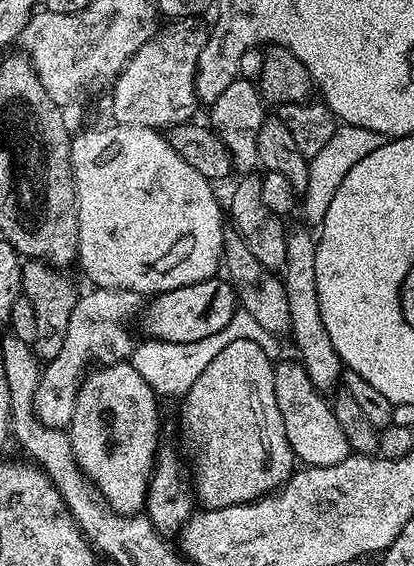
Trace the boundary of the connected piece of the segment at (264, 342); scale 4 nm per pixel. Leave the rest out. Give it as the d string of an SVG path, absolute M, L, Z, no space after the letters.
M240 308L235 312L235 316L231 316L231 324L227 324L227 328L223 328L223 332L215 332L215 336L207 336L207 340L199 340L191 344L145 340L142 341L142 346L140 343L136 347L135 354L136 357L141 357L139 369L143 380L147 380L147 384L158 396L165 396L165 394L184 396L191 388L191 384L195 384L195 380L199 380L203 368L207 368L207 364L211 364L211 360L215 360L215 356L219 356L219 352L223 352L223 348L227 348L227 344L231 344L235 340L251 340L255 344L259 344L259 348L263 348L263 352L267 352L269 358L278 357L278 335L267 332L253 319L251 312Z

